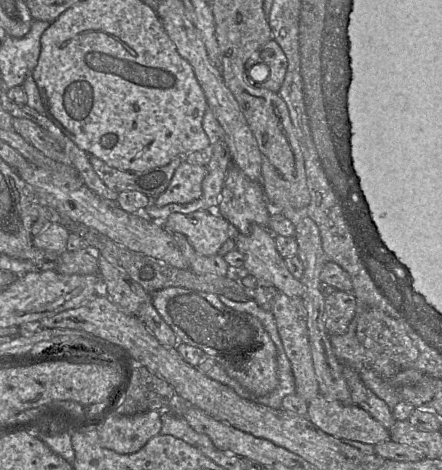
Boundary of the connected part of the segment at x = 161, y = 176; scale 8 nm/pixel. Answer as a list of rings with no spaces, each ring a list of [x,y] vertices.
[[[90,156],[94,171],[110,190],[117,194],[123,191],[139,191],[151,199],[156,199],[168,188],[176,169],[184,160],[185,157],[176,157],[165,166],[144,171],[123,171]]]

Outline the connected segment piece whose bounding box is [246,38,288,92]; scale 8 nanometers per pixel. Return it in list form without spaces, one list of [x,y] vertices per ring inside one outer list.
[[[271,38],[246,62],[246,72],[254,65],[268,65],[270,75],[264,82],[254,82],[257,87],[264,87],[273,92],[279,92],[287,71],[287,57],[280,45]]]

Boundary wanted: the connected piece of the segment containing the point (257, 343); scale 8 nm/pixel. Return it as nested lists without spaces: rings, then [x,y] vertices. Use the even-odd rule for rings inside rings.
[[[169,287],[152,295],[152,303],[163,320],[172,328],[180,342],[200,348],[215,359],[225,372],[257,396],[271,393],[278,385],[277,350],[269,333],[254,316],[225,306],[217,295],[182,287]]]

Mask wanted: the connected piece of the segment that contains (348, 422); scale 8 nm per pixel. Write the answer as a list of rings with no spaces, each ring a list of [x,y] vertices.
[[[319,394],[308,403],[306,417],[323,432],[340,440],[377,445],[390,440],[390,432],[364,409],[329,400]]]

